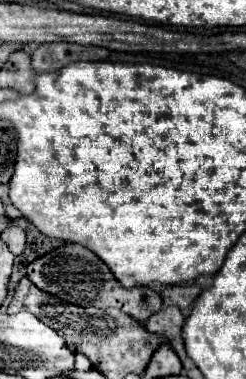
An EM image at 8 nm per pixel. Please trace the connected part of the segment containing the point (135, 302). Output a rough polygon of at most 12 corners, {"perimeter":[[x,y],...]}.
{"perimeter":[[65,243],[27,265],[65,303],[117,307],[143,323],[163,307],[149,287],[121,287],[93,251]]}

